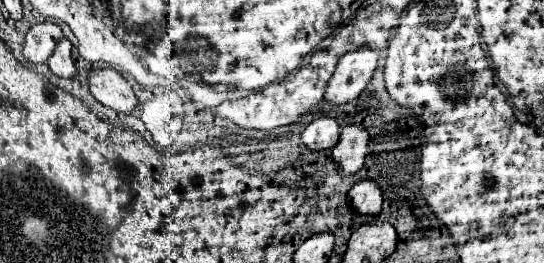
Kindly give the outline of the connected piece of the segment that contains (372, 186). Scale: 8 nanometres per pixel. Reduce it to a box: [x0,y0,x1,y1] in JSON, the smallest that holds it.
[347,179,383,215]

